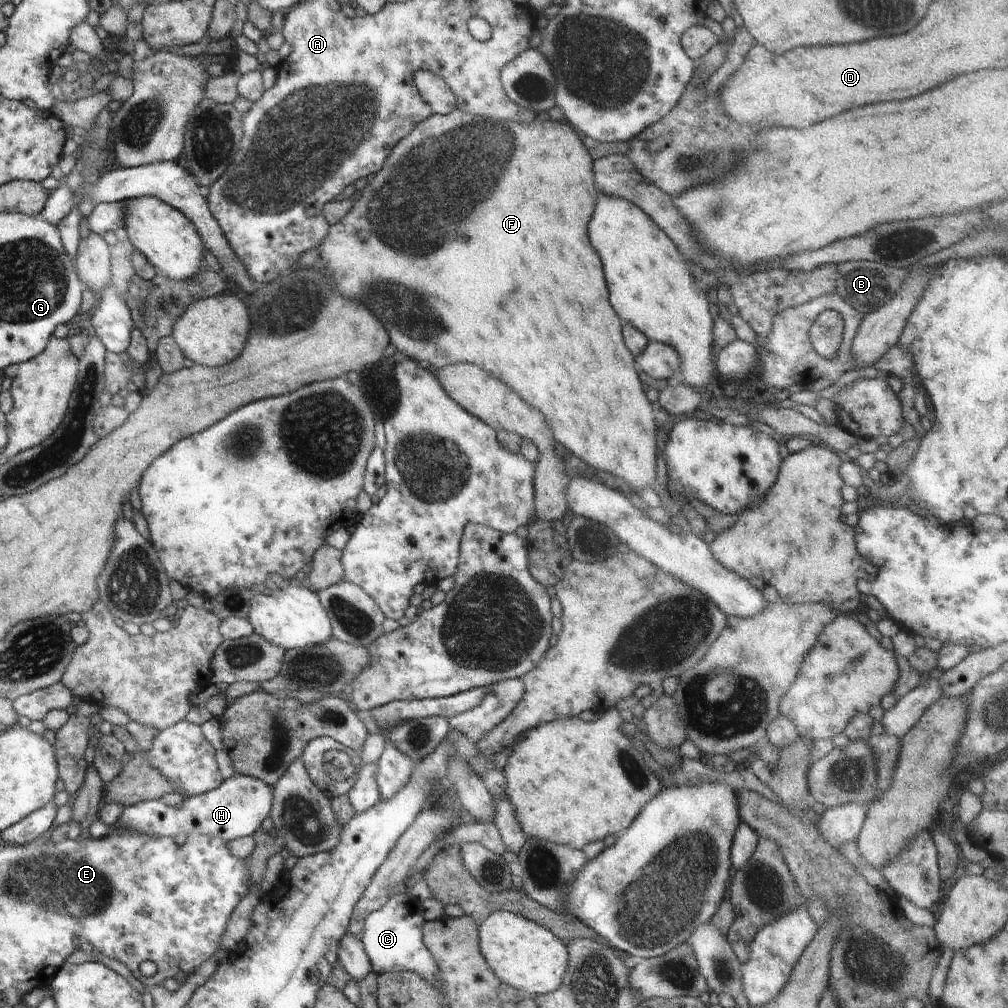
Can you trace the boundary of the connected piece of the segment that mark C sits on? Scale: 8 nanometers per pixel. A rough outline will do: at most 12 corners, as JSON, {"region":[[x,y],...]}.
{"region":[[398,887],[365,921],[372,971],[429,976],[422,902]]}

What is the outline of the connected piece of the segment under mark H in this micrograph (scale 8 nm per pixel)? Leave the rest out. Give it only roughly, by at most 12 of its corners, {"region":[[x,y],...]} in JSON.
{"region":[[244,774],[176,808],[127,806],[122,831],[227,842],[268,818],[272,787]]}

